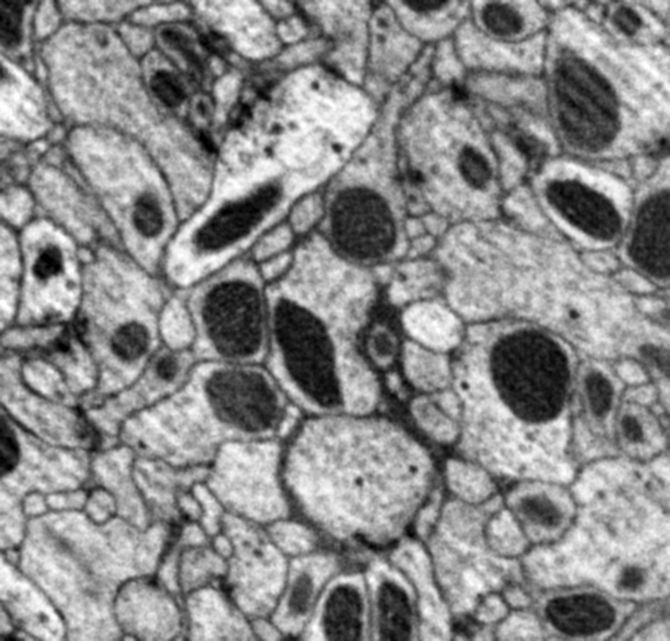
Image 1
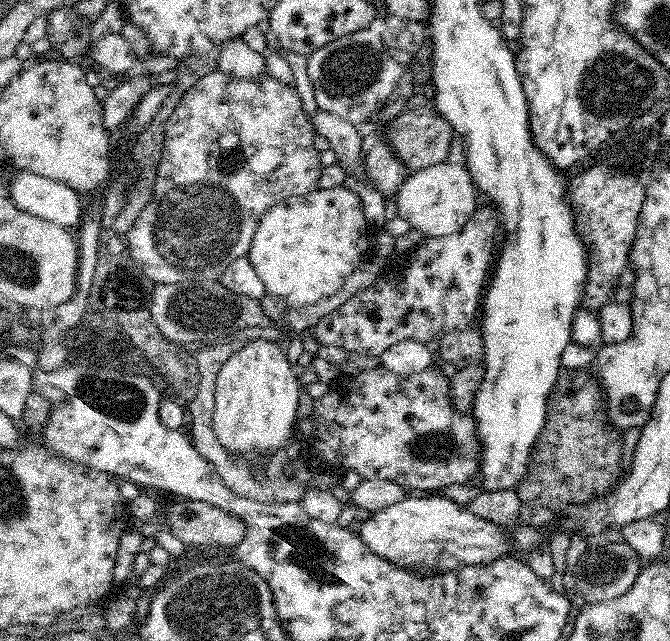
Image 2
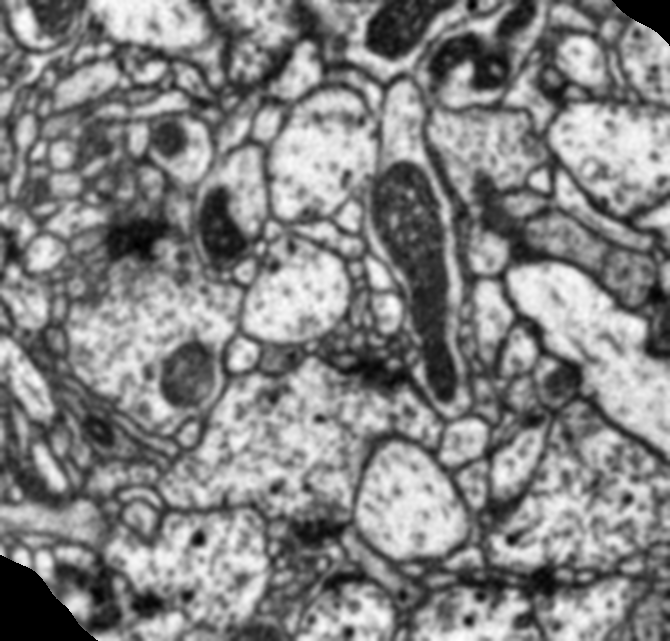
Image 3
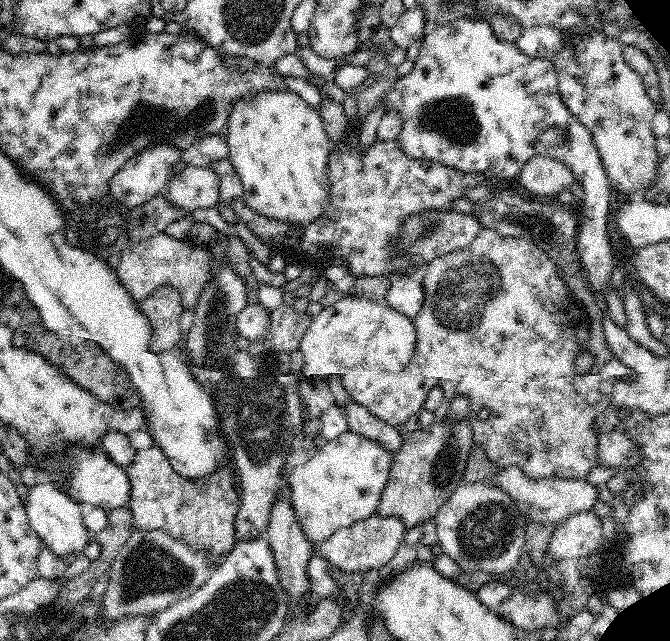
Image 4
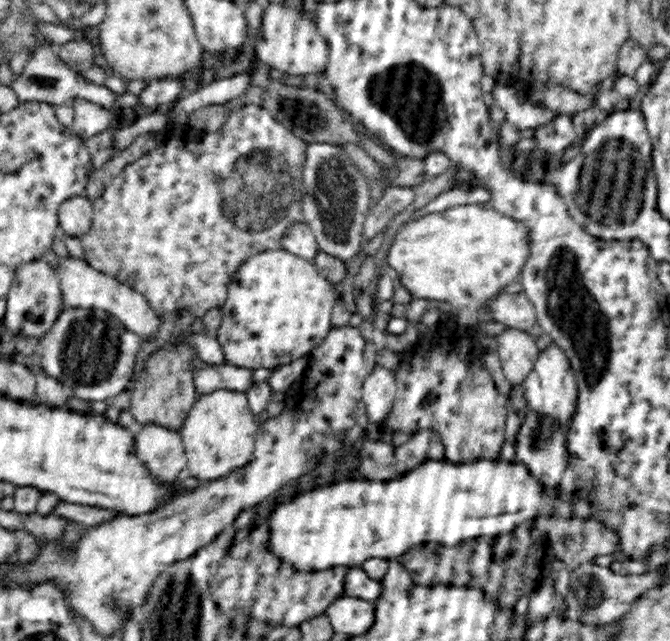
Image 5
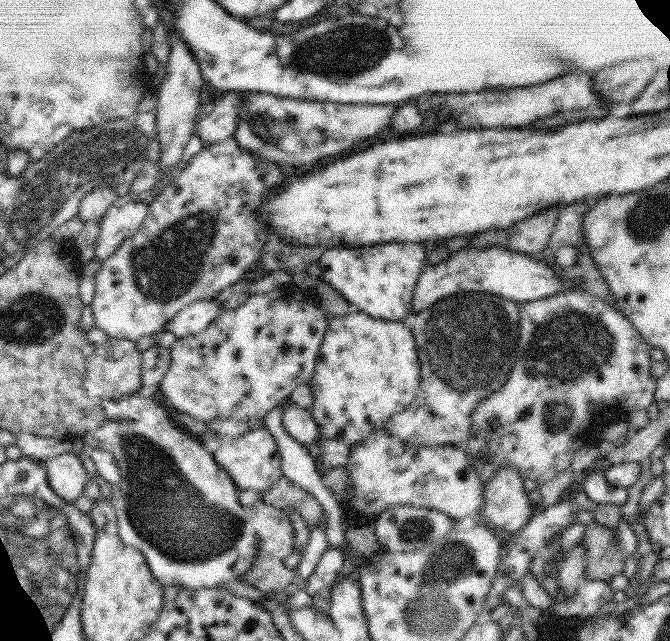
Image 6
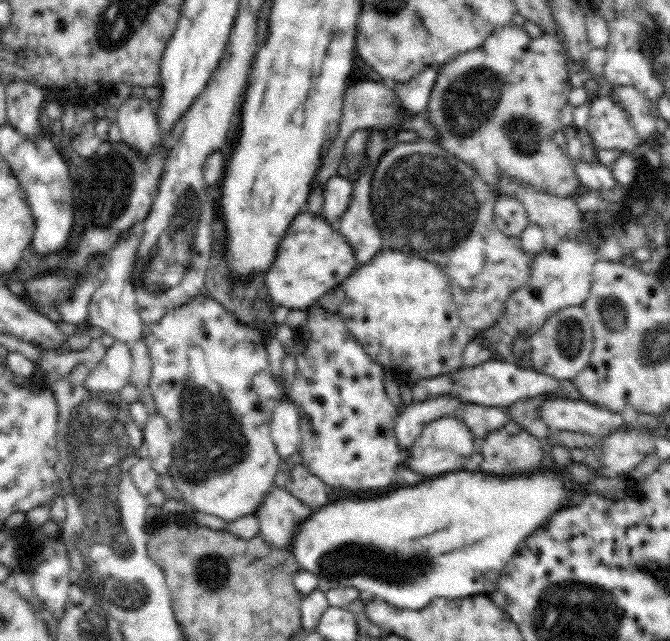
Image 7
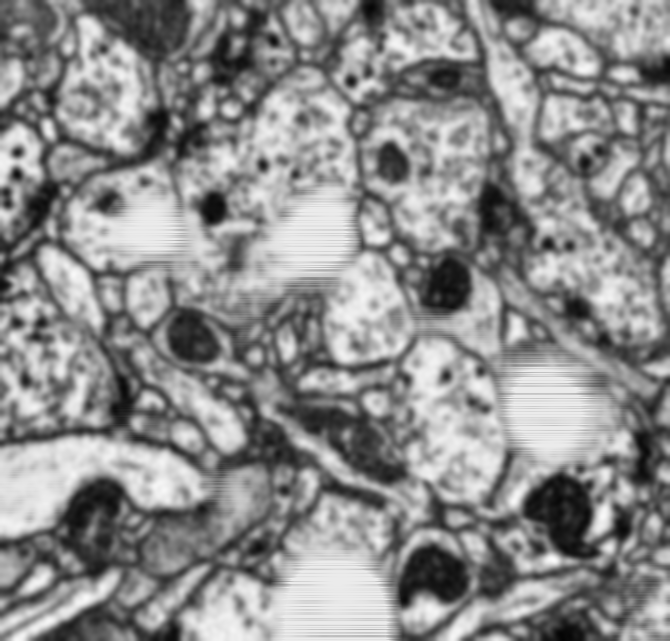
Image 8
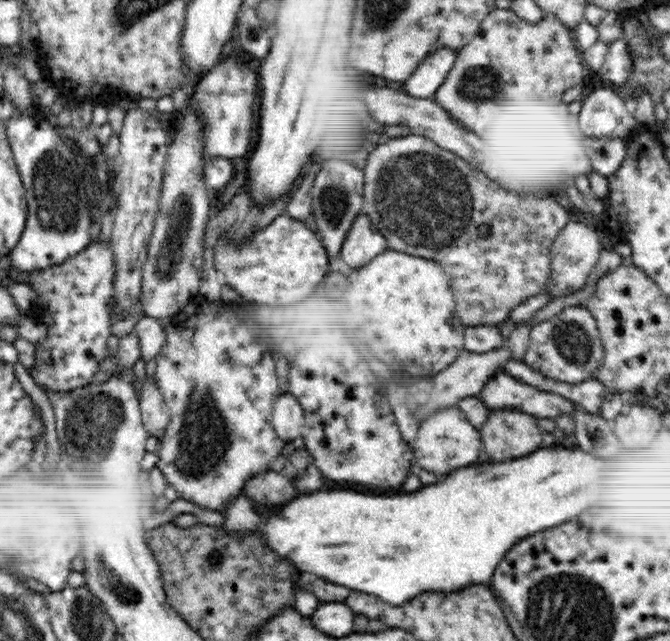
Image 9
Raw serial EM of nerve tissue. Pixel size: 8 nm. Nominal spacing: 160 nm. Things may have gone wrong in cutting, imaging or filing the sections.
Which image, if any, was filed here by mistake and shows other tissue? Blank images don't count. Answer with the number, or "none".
1

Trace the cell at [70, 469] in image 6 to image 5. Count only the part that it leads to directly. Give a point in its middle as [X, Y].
[351, 616]

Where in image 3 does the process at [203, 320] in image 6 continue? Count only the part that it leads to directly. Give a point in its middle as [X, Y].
[388, 307]

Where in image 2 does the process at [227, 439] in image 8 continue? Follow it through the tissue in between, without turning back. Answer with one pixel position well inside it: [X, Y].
[463, 385]

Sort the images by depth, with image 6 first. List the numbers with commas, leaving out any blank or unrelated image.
6, 7, 9, 2, 5, 4, 3, 8

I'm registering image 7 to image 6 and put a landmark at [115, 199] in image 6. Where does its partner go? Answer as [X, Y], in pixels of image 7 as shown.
[142, 461]

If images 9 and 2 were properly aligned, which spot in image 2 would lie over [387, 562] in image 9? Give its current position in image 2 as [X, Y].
[562, 262]

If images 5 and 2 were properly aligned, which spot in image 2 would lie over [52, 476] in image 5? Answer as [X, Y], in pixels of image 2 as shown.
[479, 31]

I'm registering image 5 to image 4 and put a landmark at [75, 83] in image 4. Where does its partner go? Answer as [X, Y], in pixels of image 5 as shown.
[668, 363]

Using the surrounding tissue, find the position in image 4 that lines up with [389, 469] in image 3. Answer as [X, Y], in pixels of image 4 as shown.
[285, 164]

